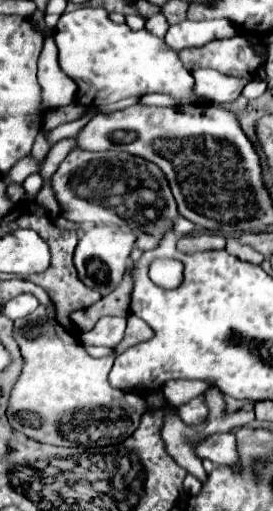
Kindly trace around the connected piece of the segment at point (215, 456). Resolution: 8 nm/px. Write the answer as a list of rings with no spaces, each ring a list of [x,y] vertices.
[[[234,433],[208,435],[196,445],[196,457],[200,461],[210,459],[214,465],[226,465],[238,473],[238,451]]]

